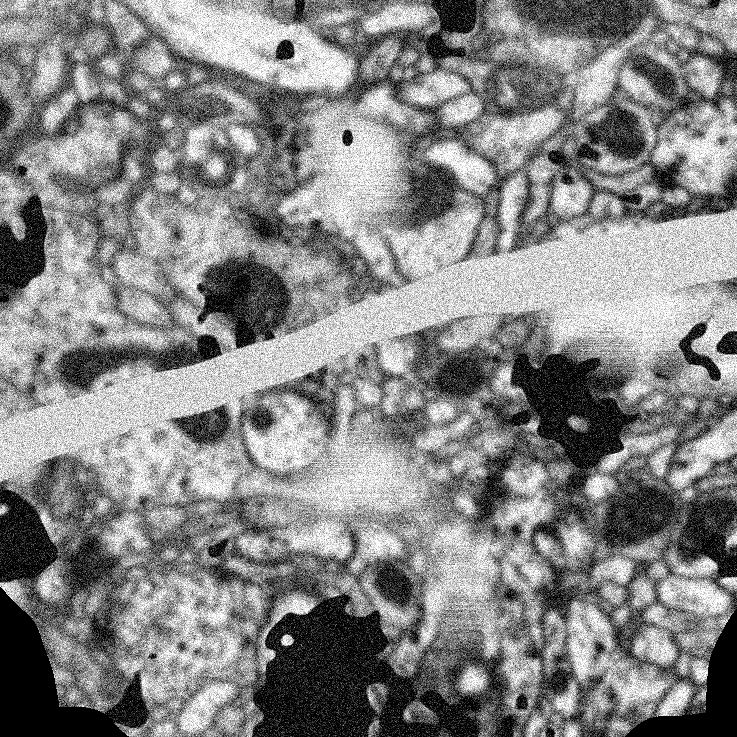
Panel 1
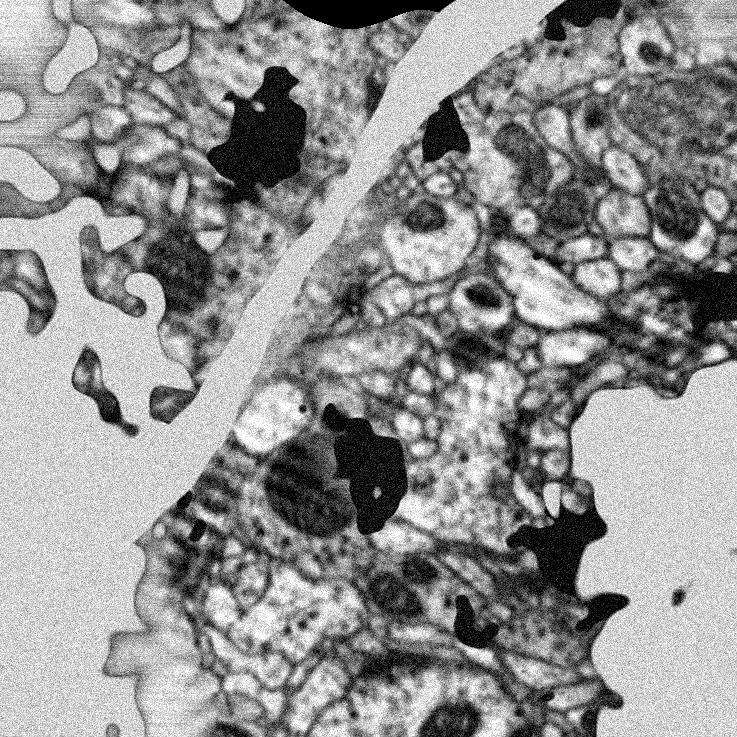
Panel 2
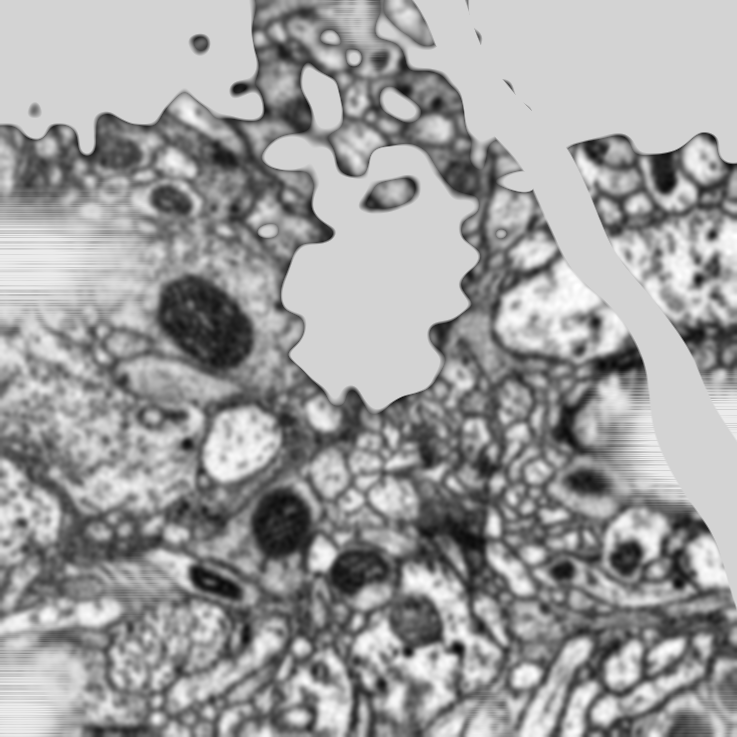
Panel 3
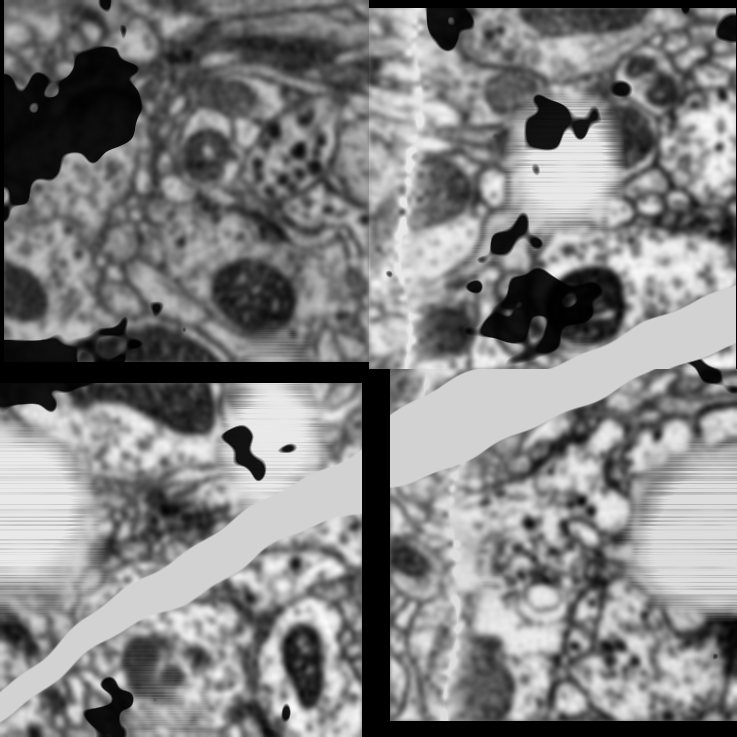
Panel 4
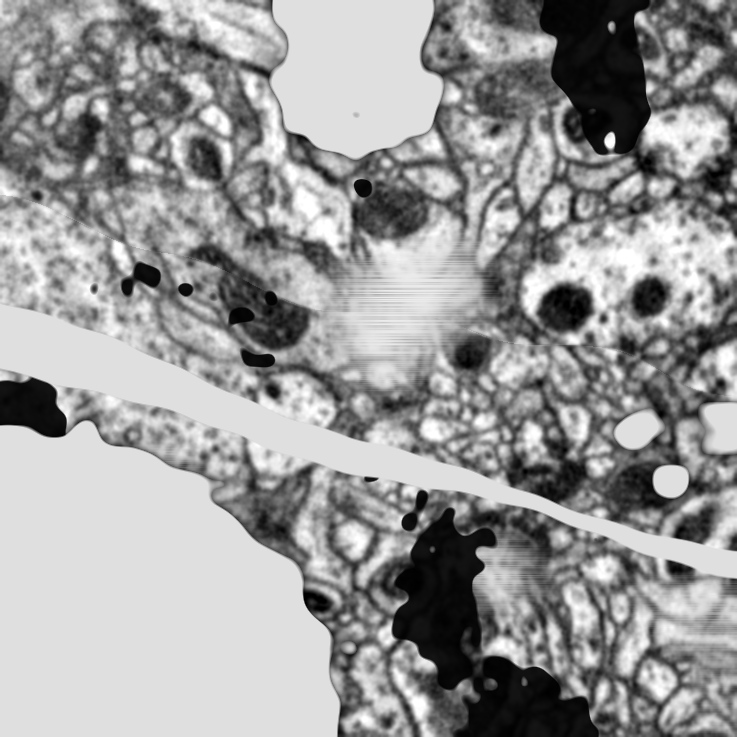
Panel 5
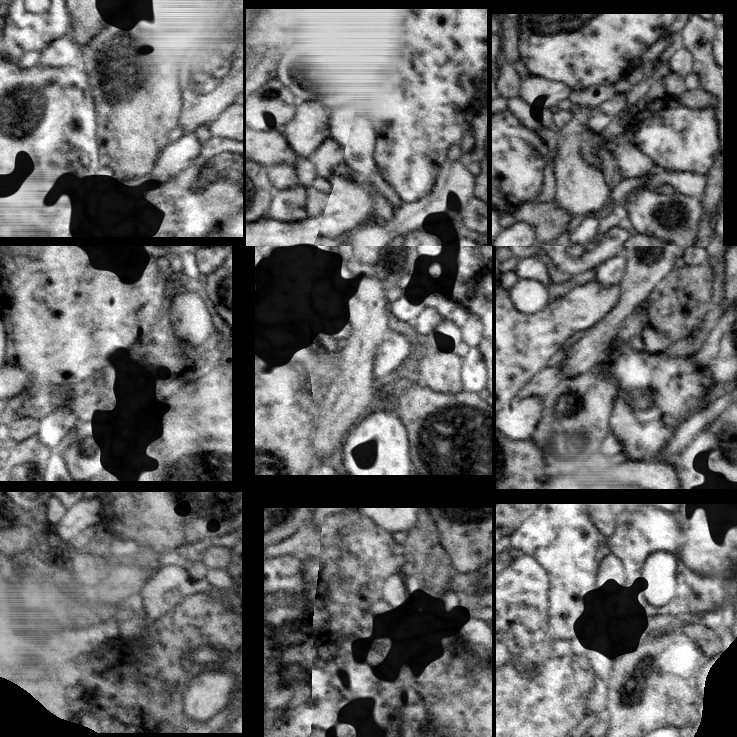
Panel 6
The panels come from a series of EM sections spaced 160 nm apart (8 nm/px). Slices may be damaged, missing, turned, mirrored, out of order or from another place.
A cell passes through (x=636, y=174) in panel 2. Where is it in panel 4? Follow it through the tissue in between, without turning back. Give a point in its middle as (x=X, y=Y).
(x=621, y=139)

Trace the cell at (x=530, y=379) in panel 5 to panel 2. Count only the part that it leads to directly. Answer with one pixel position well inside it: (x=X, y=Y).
(x=453, y=497)

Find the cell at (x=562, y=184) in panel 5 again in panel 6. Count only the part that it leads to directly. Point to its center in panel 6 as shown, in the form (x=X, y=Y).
(x=357, y=143)

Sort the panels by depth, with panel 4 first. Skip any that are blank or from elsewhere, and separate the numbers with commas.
4, 1, 5, 3, 6, 2

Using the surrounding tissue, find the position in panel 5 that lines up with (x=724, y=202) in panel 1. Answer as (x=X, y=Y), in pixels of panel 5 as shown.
(x=721, y=194)

